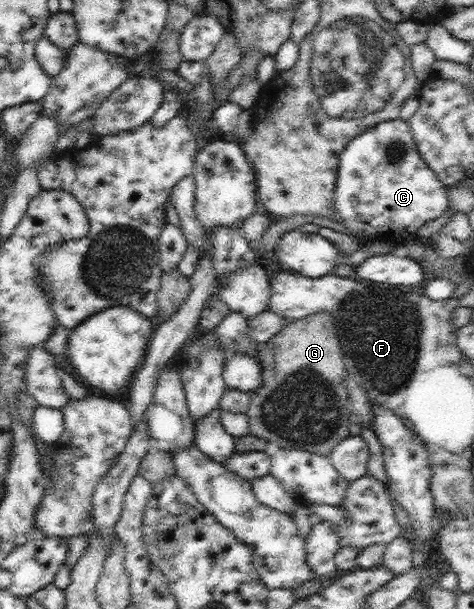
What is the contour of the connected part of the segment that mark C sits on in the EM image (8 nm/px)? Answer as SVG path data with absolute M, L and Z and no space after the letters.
M394 118L377 123L364 133L352 138L339 155L334 212L339 222L358 235L375 236L394 246L416 240L416 234L426 222L440 218L448 210L447 189L434 171L421 158L408 122Z

